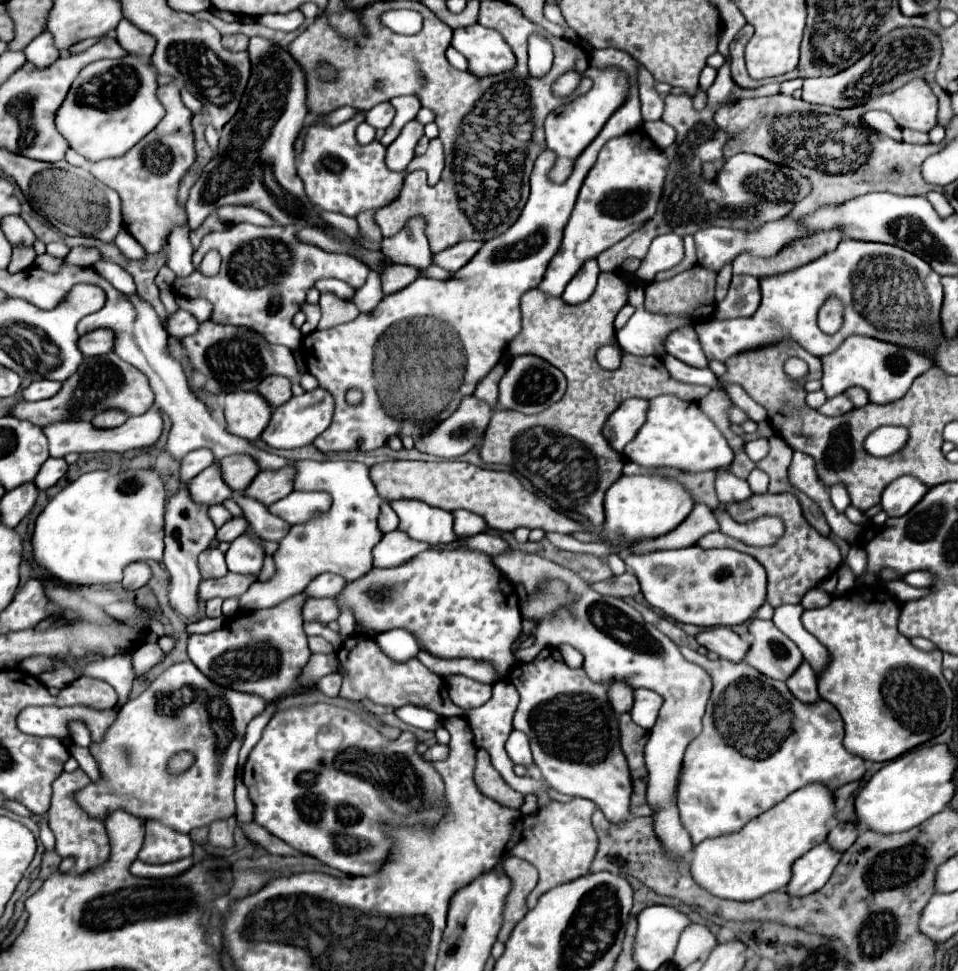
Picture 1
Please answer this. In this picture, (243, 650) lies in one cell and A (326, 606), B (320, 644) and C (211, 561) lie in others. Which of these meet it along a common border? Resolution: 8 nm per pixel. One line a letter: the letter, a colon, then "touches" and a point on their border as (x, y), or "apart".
A: touches (302, 609)
B: touches (308, 645)
C: apart

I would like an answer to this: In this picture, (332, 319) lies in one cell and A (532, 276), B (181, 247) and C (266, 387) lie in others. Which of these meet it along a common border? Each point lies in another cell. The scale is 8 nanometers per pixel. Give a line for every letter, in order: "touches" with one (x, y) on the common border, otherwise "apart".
A: touches (339, 324)
B: apart
C: apart

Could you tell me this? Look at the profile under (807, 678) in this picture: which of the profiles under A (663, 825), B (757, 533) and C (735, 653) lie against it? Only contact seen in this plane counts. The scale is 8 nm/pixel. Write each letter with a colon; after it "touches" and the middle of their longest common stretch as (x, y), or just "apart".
A: apart
B: apart
C: apart

